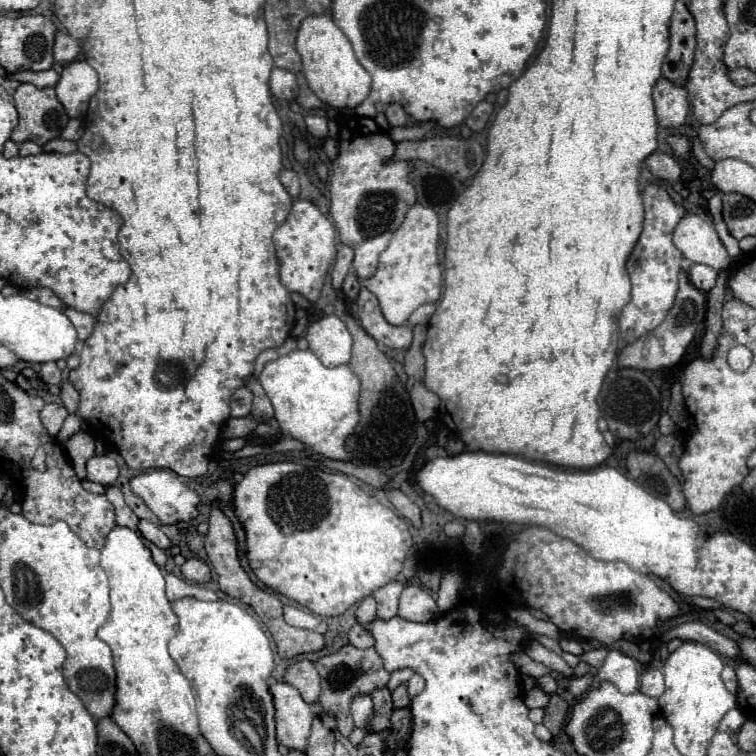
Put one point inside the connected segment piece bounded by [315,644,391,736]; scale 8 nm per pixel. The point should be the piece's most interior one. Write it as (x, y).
(349, 671)

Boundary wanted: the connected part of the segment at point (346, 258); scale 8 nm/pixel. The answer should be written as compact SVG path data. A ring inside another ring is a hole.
M339 246L337 262L335 262L333 272L331 272L333 288L341 288L343 278L345 278L345 276L347 276L347 272L351 270L351 264L353 264L353 248L351 248L351 246Z

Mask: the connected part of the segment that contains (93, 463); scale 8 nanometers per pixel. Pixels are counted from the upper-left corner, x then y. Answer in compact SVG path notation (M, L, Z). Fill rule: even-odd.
M103 454L103 456L91 456L87 460L87 478L93 482L101 482L101 484L115 484L119 476L119 466L117 462Z

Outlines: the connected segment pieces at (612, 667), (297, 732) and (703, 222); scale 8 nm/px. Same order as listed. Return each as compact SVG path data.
M611 650L609 656L605 658L603 666L597 668L597 678L601 682L611 682L619 688L619 692L623 694L631 694L639 690L639 670L637 670L637 662L619 652L619 650Z
M271 682L275 702L276 739L289 750L305 750L313 712L301 694L287 682Z
M687 214L675 228L673 244L683 252L689 262L699 262L723 272L731 268L739 258L729 256L711 220Z

